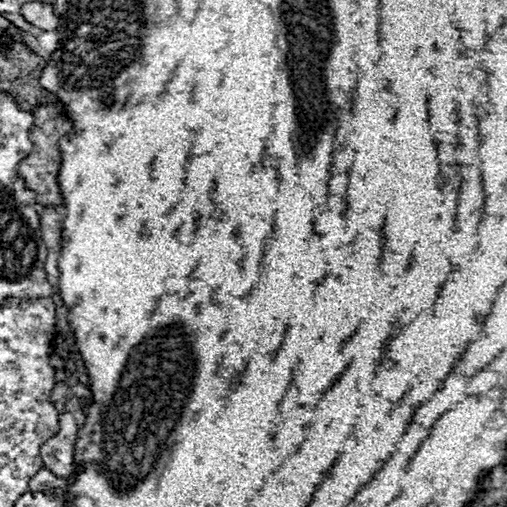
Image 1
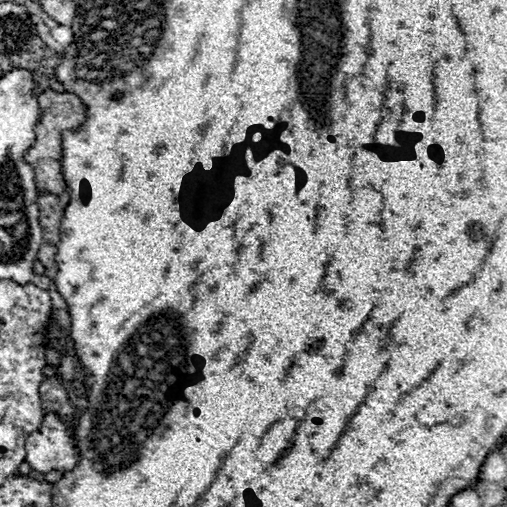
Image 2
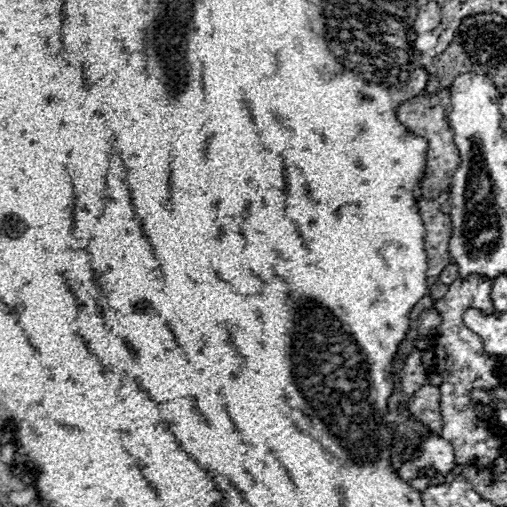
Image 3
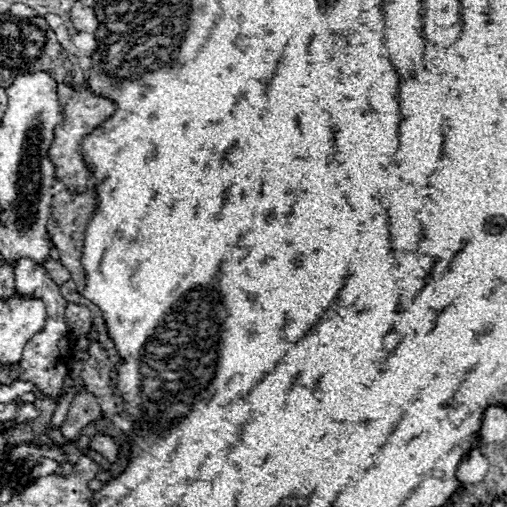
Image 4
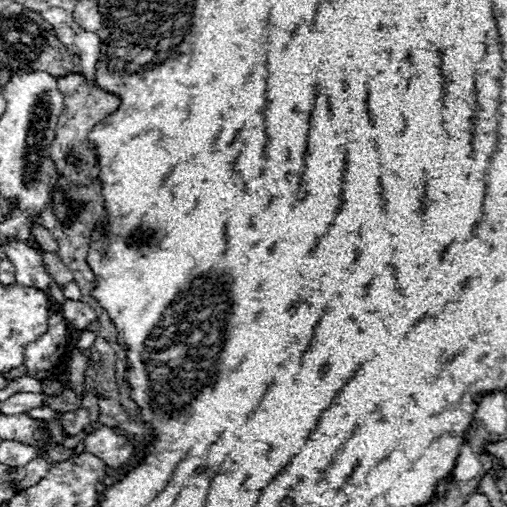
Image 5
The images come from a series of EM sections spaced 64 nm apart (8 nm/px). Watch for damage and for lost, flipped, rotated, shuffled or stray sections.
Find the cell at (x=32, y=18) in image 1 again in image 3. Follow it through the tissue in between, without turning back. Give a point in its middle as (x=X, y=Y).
(x=428, y=17)

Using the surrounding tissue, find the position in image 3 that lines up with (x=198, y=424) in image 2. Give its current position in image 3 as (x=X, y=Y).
(x=282, y=428)

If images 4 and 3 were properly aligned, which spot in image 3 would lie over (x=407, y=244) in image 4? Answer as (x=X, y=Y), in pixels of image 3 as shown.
(x=99, y=244)

